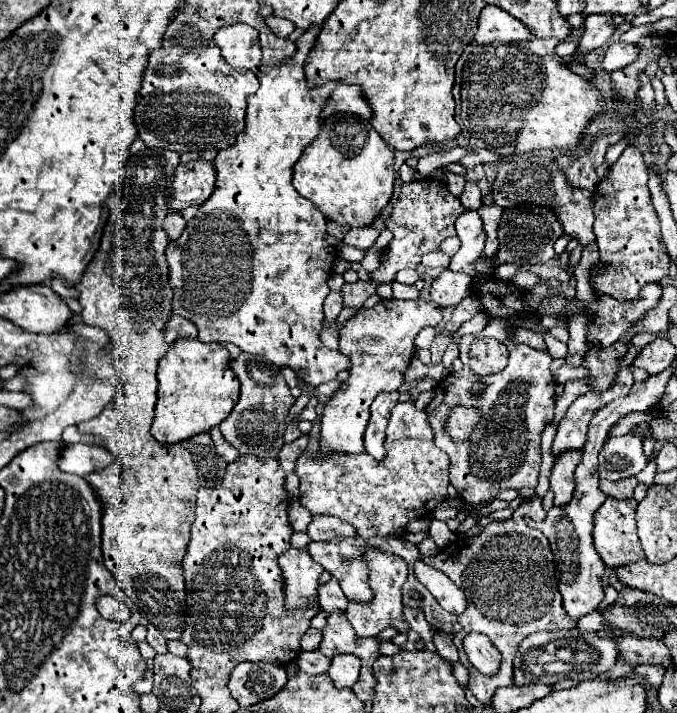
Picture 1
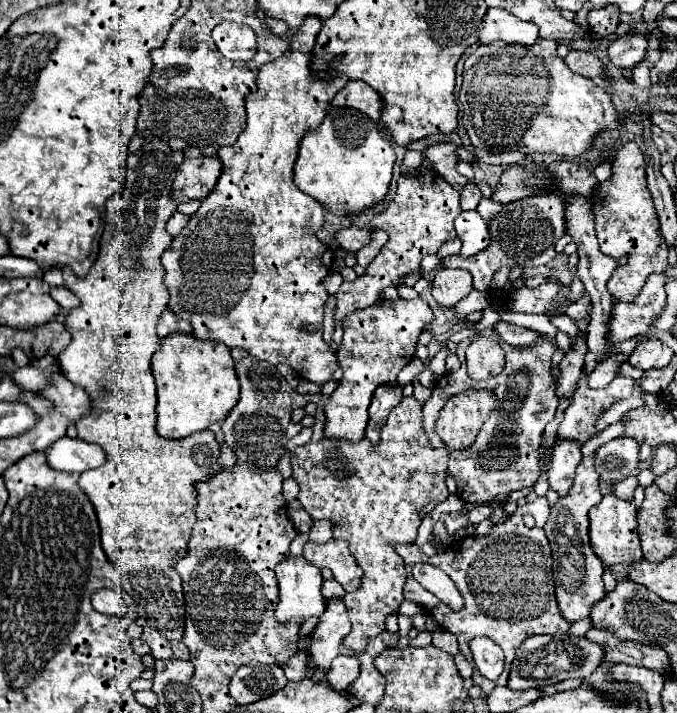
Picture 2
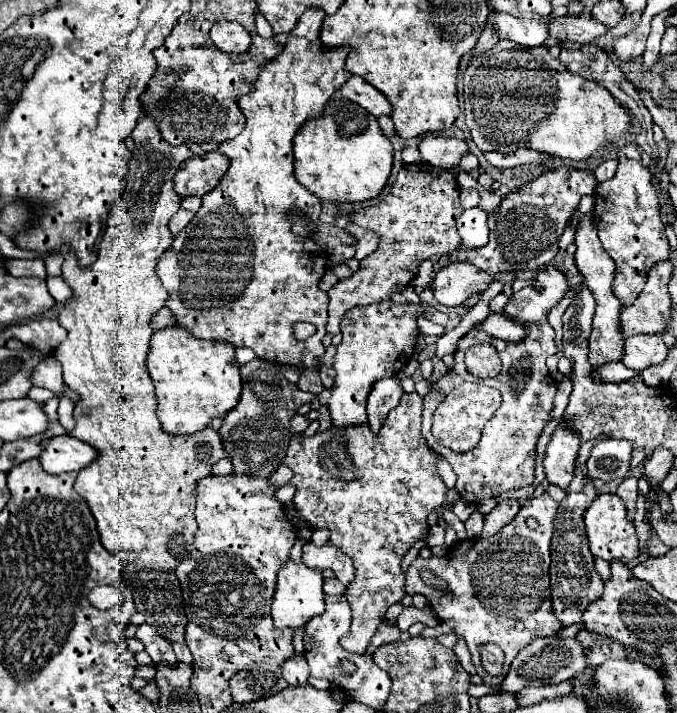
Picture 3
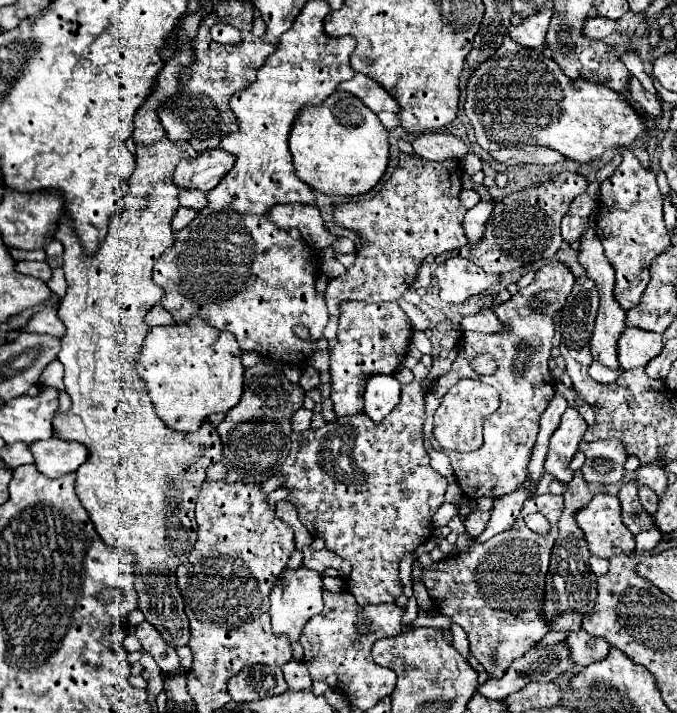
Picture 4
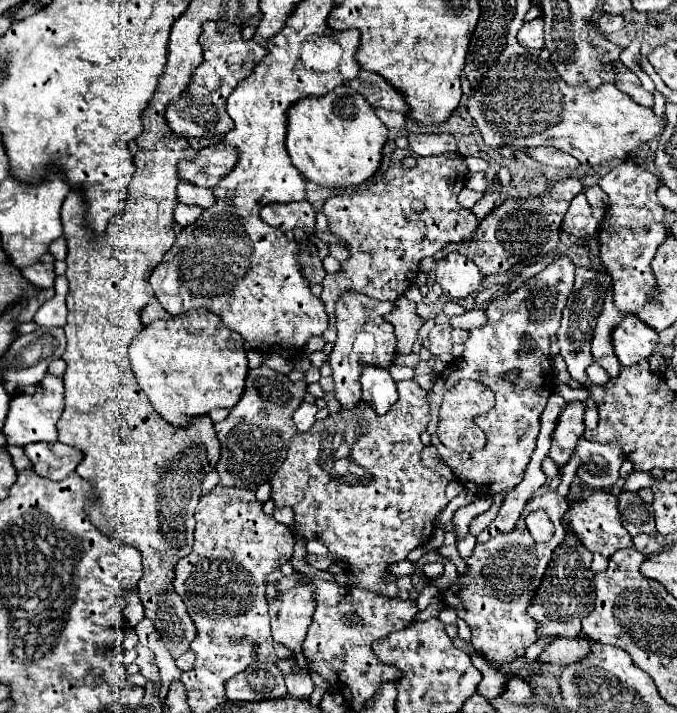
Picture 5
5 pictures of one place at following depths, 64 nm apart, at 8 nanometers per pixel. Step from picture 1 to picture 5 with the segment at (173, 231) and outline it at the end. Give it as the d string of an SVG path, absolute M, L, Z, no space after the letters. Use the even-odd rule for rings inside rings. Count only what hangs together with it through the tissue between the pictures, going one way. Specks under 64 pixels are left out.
M178 204L178 208L174 210L174 220L178 226L188 226L192 224L198 216L202 214L202 208L200 206L188 206L188 204Z

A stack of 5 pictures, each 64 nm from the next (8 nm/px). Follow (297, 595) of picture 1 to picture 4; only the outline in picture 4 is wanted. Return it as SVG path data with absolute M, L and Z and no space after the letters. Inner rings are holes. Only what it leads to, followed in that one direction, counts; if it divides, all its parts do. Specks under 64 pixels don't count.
M304 566L296 570L284 570L280 574L278 584L274 586L270 594L270 616L272 616L272 630L280 634L286 634L290 642L300 640L300 632L304 624L314 616L320 614L324 608L322 602L322 576L316 570L308 570Z

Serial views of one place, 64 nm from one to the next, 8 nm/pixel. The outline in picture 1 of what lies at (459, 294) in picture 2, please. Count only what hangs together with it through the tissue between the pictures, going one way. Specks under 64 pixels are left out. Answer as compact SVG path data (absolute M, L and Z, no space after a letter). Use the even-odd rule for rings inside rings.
M444 270L432 284L430 296L440 308L454 308L472 294L472 278L460 272Z

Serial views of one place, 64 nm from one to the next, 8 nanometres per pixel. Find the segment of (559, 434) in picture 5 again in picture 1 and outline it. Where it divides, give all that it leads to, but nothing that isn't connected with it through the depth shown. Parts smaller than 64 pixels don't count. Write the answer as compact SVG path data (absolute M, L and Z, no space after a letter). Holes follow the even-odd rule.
M564 452L556 460L550 476L550 490L554 492L554 506L564 506L572 500L574 494L574 468L580 464L580 452Z

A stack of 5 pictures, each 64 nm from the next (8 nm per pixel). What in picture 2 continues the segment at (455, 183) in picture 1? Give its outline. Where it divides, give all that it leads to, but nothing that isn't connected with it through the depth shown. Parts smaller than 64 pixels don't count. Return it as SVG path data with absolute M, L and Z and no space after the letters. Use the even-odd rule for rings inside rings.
M432 144L424 150L424 158L428 158L434 164L434 170L444 176L444 180L448 184L452 184L452 188L456 188L458 192L464 188L464 184L468 182L468 178L464 178L462 174L456 172L456 144Z

